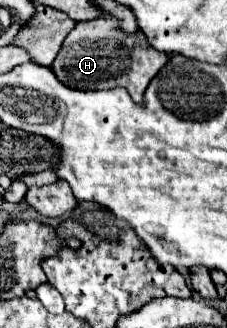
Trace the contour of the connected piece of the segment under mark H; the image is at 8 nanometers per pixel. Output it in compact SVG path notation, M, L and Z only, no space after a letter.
M98 17L92 21L80 21L64 39L56 61L52 63L54 75L74 89L112 89L124 87L136 103L142 103L142 95L150 79L166 65L170 57L154 51L142 31L128 33L120 29L114 17Z

